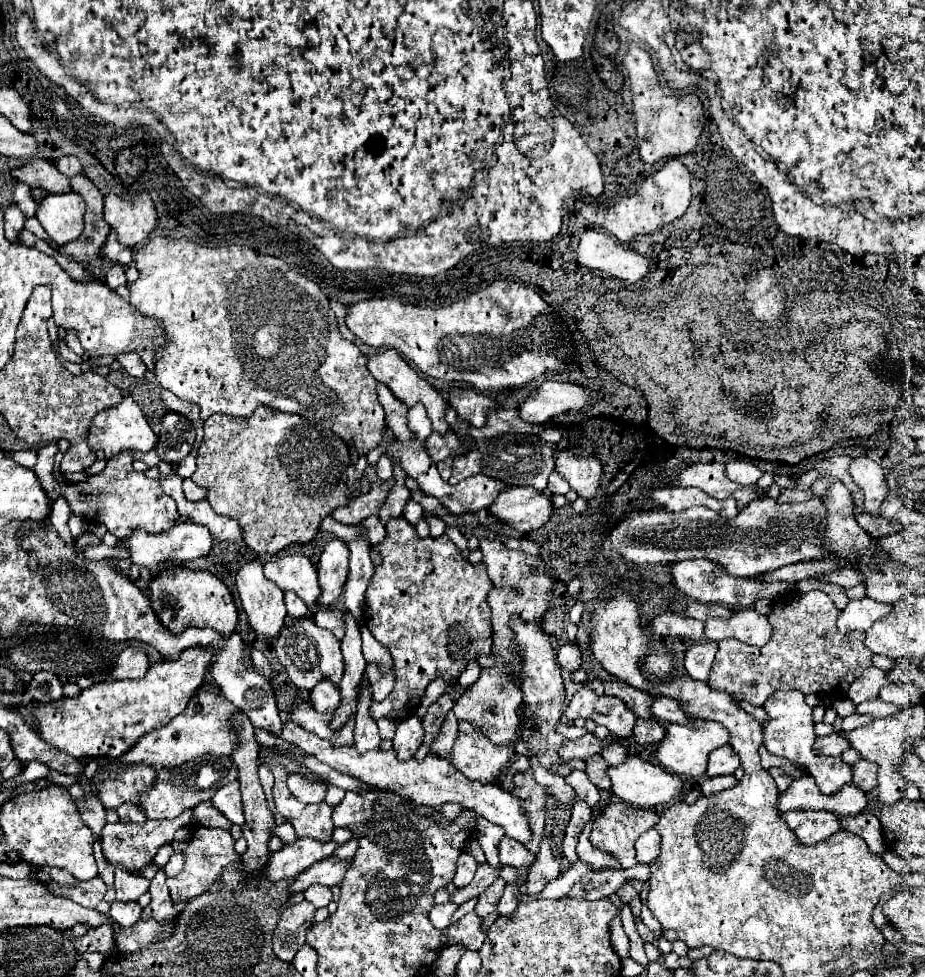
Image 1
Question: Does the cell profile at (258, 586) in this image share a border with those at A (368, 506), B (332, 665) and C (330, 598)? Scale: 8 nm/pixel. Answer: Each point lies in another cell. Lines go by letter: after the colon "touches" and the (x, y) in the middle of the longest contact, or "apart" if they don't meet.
A: apart
B: touches (280, 628)
C: apart

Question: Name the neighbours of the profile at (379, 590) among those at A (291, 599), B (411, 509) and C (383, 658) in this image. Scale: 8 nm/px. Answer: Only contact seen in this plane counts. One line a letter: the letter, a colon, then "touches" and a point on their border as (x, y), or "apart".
A: apart
B: touches (407, 521)
C: touches (380, 643)

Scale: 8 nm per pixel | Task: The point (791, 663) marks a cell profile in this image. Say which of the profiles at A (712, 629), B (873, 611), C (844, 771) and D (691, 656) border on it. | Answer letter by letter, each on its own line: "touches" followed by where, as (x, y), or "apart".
A: touches (747, 643)
B: touches (849, 631)
C: touches (784, 690)
D: touches (712, 662)

